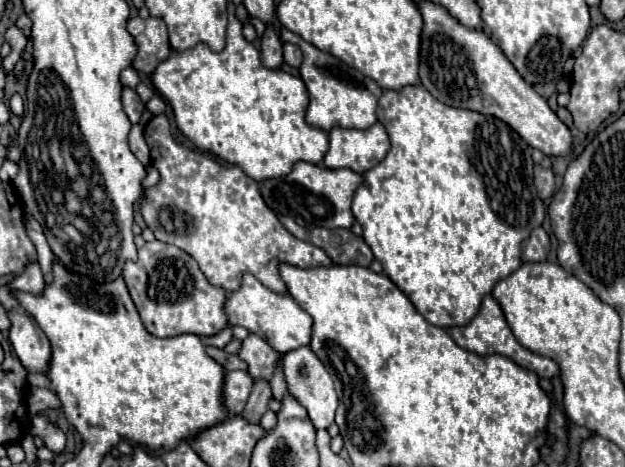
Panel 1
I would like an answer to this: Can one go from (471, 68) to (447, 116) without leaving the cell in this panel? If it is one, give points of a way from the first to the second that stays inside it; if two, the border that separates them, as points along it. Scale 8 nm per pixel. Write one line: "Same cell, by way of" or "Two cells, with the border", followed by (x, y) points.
Two cells, with the border (422, 86), (441, 103), (445, 103), (445, 105), (477, 111), (477, 113), (497, 117), (497, 119), (501, 119), (505, 123)

